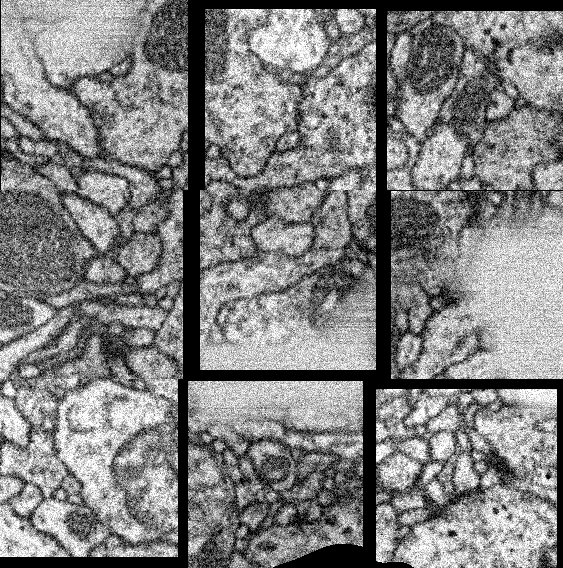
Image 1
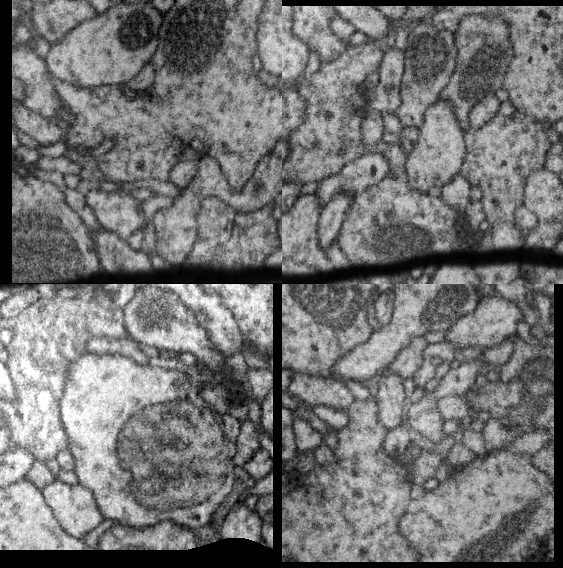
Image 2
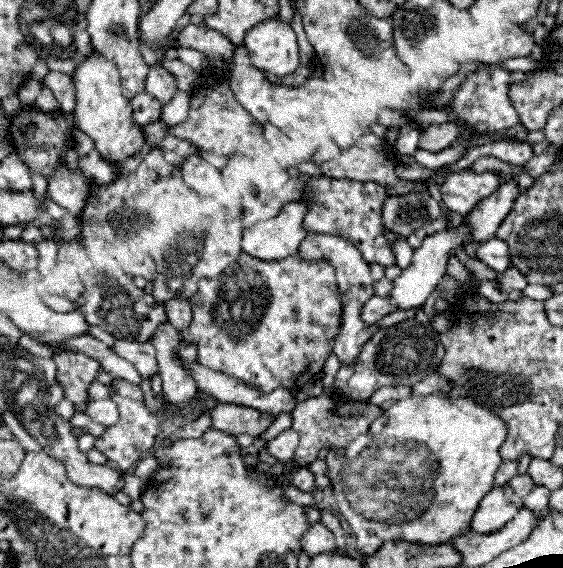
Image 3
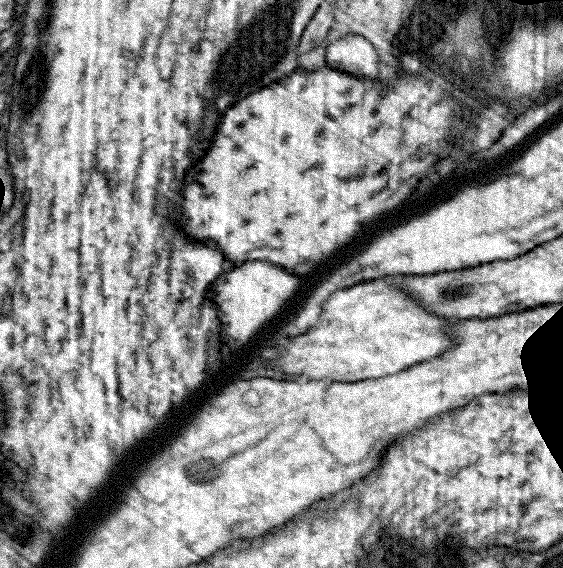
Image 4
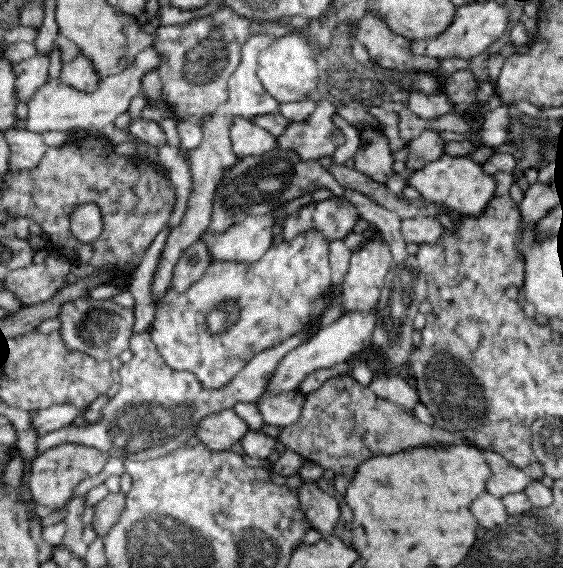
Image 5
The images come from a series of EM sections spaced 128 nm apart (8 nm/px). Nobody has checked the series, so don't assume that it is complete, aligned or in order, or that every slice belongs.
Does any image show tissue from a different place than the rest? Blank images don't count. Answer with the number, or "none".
4

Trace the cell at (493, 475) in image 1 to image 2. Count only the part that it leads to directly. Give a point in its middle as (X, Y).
(474, 443)

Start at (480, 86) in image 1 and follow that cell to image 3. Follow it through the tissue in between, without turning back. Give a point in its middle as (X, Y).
(54, 20)

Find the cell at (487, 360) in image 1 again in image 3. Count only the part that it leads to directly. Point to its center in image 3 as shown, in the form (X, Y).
(47, 327)

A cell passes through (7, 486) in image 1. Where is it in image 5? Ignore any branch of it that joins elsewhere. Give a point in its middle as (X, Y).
(507, 478)

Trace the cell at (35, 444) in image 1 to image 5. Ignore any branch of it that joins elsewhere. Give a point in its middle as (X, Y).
(485, 371)

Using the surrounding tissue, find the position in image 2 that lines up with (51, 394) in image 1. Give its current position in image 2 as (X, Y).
(51, 365)

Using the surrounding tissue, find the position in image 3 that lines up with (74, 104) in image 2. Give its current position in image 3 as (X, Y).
(509, 83)

